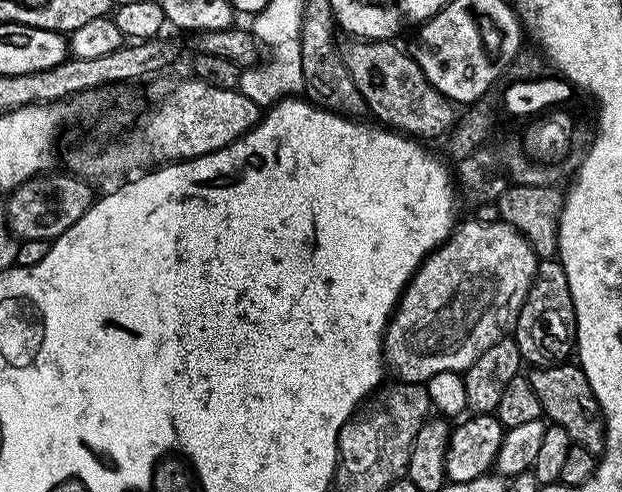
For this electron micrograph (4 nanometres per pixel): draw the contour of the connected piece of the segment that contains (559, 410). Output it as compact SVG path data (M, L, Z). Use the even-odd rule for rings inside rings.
M564 362L550 368L532 367L530 371L529 379L543 407L543 416L554 425L563 427L572 445L602 453L605 429L599 417L599 404L592 396L589 382L578 363Z

